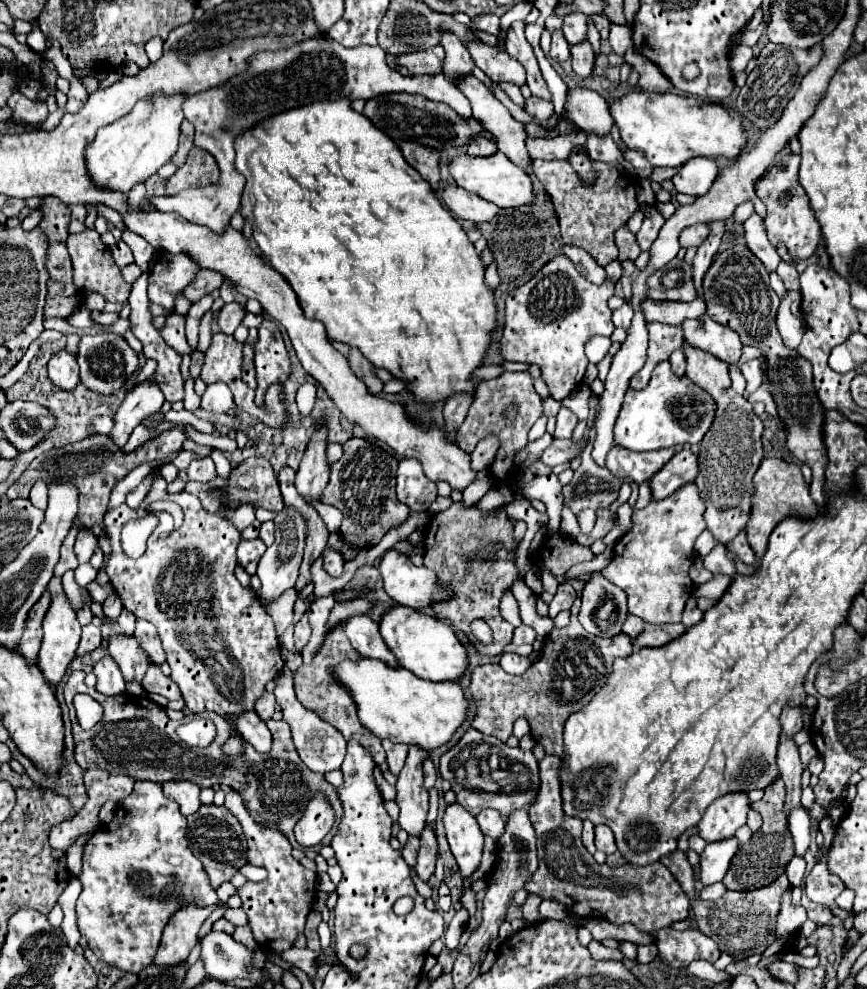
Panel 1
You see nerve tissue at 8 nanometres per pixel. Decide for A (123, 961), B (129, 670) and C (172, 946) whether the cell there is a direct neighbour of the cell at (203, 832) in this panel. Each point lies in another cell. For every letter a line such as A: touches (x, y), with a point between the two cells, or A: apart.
A: touches (196, 856)
B: apart
C: apart

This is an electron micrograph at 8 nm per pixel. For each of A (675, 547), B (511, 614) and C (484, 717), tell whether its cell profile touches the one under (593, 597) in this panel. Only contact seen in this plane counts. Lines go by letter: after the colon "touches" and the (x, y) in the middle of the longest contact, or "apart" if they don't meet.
A: touches (617, 586)
B: apart
C: touches (597, 634)

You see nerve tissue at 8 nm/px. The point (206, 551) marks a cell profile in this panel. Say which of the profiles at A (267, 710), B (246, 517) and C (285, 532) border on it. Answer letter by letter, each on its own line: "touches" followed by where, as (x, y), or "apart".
A: touches (257, 700)
B: touches (231, 522)
C: touches (258, 599)

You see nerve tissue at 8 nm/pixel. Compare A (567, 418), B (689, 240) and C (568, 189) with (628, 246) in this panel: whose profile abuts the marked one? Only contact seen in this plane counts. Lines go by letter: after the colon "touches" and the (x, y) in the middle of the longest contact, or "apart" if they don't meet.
A: apart
B: apart
C: touches (614, 239)

